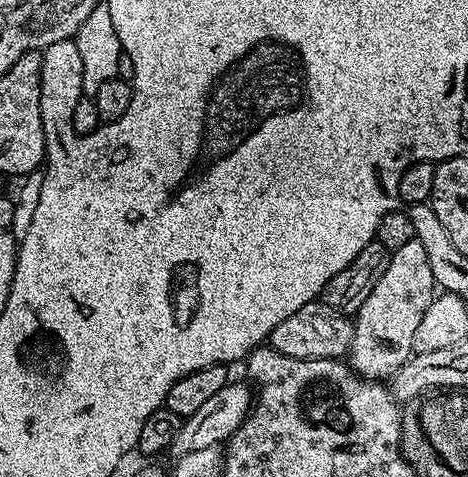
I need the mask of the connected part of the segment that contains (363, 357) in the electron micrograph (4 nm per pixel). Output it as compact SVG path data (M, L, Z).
M411 240L406 246L391 249L380 277L374 282L366 302L354 313L350 367L366 380L383 381L414 354L414 334L422 314L437 295L438 285L426 259L422 242Z

